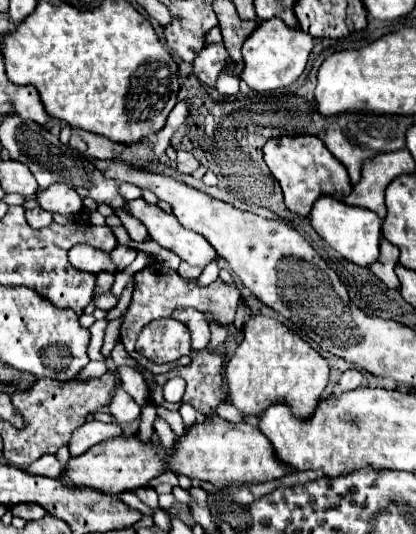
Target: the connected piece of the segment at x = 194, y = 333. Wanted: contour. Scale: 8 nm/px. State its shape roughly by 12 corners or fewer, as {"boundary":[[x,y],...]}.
{"boundary":[[178,308],[171,318],[188,326],[194,350],[208,345],[211,332],[202,312]]}

